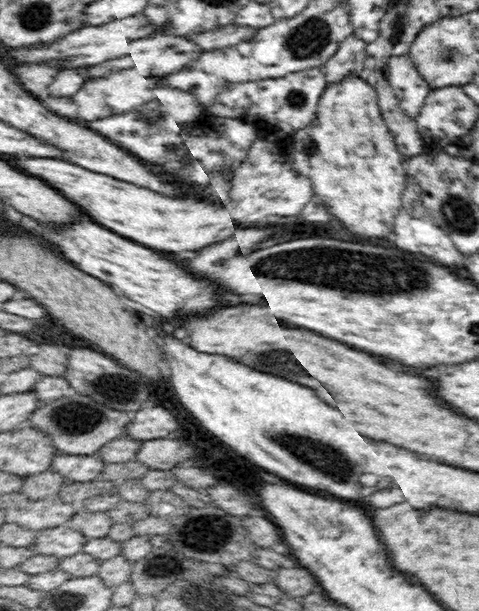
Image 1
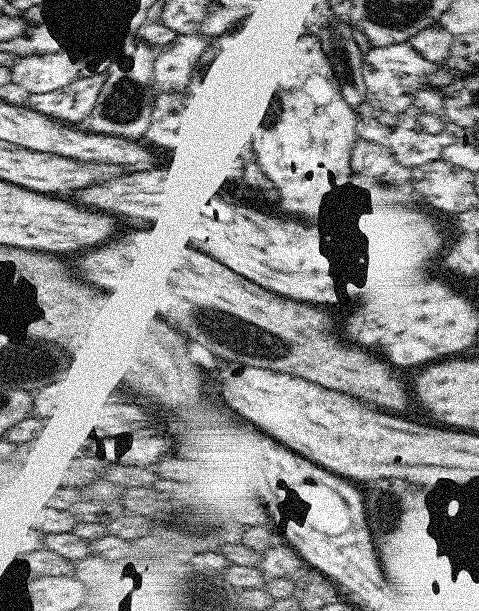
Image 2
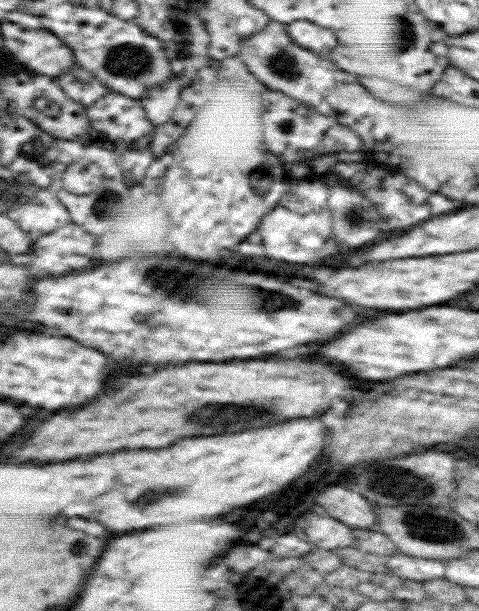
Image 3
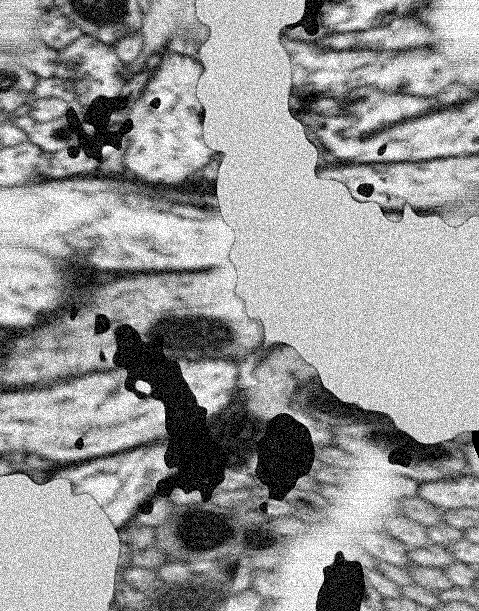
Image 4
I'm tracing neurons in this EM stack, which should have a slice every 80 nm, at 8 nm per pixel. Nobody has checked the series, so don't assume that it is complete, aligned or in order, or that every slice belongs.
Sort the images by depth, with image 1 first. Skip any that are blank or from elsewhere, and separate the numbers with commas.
1, 3, 4, 2

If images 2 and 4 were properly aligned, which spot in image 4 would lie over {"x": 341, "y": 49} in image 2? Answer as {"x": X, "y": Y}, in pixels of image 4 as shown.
{"x": 149, "y": 64}

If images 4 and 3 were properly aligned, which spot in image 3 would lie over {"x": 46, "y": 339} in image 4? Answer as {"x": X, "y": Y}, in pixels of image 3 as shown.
{"x": 98, "y": 422}

